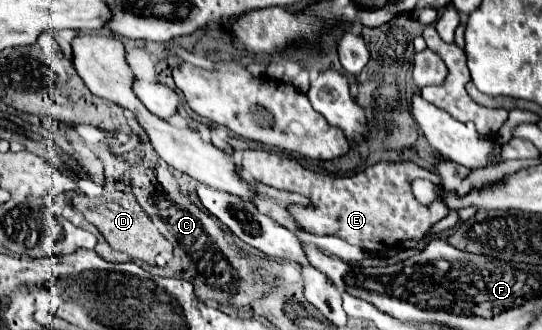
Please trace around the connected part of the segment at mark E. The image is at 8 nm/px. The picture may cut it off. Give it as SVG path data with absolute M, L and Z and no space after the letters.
M246 149L242 153L242 167L252 179L260 183L306 195L314 207L294 207L290 213L308 233L334 235L370 253L384 251L384 247L388 249L404 241L420 243L422 239L426 239L430 229L448 215L448 207L440 199L430 205L422 205L418 203L418 199L414 199L410 191L410 183L414 179L430 177L434 179L434 183L442 183L442 179L436 173L426 171L410 161L380 161L368 167L368 175L366 171L362 171L352 177L336 177L328 173L310 171L284 153Z

